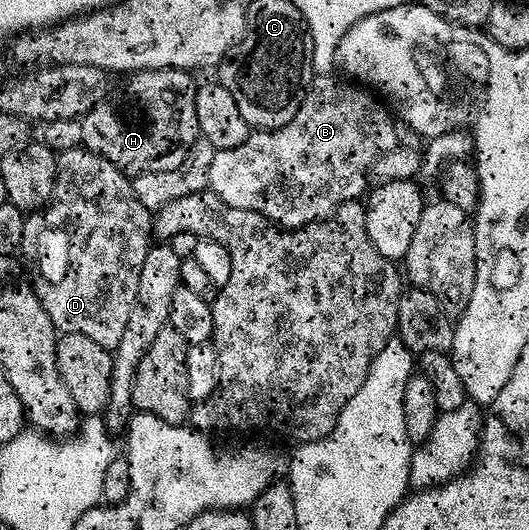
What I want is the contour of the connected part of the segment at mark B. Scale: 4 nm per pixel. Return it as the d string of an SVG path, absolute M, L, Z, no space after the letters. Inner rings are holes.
M328 75L317 76L311 85L299 98L296 114L284 126L249 132L240 145L216 151L210 165L209 186L211 192L216 192L225 201L221 202L227 208L248 209L280 225L311 226L327 218L337 205L344 204L349 198L359 198L359 193L365 192L364 176L369 176L372 162L381 153L397 148L393 114L375 96L359 97L352 89L343 93L339 83L331 81Z

